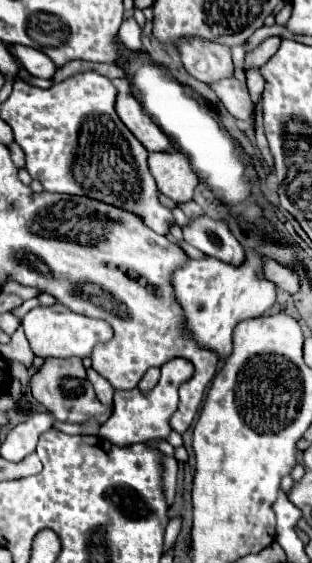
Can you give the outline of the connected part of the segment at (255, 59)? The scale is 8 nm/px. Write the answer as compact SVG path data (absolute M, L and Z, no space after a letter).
M272 36L272 38L266 38L254 52L246 54L246 64L244 68L252 68L252 66L264 66L264 62L278 50L282 38L280 36Z

